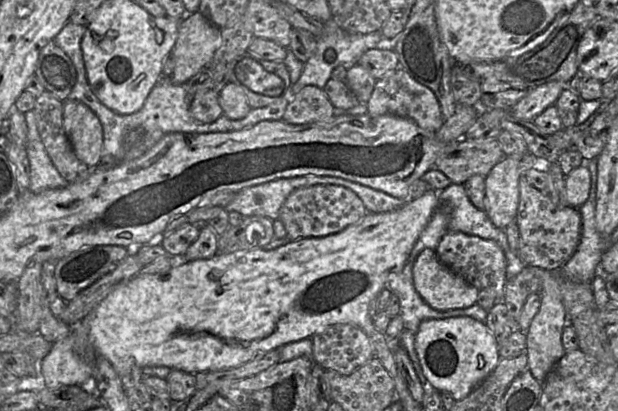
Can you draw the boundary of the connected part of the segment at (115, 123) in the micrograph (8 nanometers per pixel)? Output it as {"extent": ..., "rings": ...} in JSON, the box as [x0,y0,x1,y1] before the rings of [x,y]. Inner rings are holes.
{"extent":[55,22,289,167],"rings":[[[67,22],[62,30],[55,36],[55,43],[70,57],[76,72],[77,80],[66,100],[78,100],[86,104],[99,118],[103,129],[102,167],[116,167],[137,159],[149,151],[160,139],[170,133],[214,133],[230,132],[250,128],[266,120],[281,120],[289,103],[282,98],[275,103],[260,108],[252,108],[241,119],[234,120],[222,114],[211,123],[202,123],[194,119],[189,111],[190,96],[185,85],[171,82],[170,78],[161,77],[149,93],[143,107],[133,114],[119,114],[102,104],[93,93],[87,77],[84,64],[81,40],[86,32],[86,26]]]}

